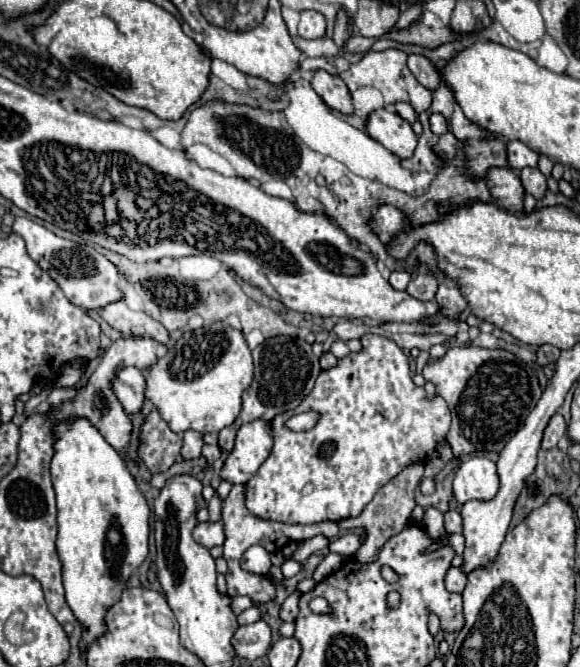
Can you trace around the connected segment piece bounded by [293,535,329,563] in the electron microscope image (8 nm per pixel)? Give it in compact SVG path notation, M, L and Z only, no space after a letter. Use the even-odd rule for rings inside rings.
M322 535L315 536L312 539L304 541L299 546L298 550L293 554L293 559L303 563L313 552L317 552L317 550L321 550L328 545L329 540L326 537Z

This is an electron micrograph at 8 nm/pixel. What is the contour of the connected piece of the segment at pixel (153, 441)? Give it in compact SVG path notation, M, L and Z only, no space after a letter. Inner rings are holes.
M151 410L141 424L139 432L139 458L149 472L165 472L177 458L183 444L183 436L171 432L167 422L157 410Z

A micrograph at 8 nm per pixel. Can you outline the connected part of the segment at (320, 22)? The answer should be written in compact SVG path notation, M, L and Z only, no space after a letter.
M305 10L301 12L301 22L299 22L299 36L301 38L321 38L325 36L325 18L315 12L315 10Z

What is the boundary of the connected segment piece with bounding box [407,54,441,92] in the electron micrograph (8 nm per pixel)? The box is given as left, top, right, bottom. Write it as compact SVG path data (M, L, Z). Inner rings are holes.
M411 54L407 62L409 62L409 70L413 72L413 76L417 78L417 82L421 86L425 86L431 92L439 88L441 78L439 78L439 72L437 72L437 68L435 68L435 64L431 60L427 60L425 56Z

